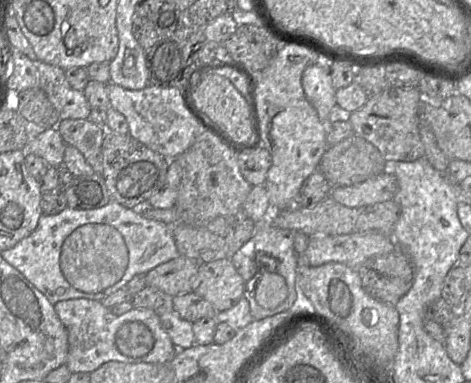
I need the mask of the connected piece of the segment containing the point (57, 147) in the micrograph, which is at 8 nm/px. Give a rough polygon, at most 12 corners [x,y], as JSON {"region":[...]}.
{"region":[[48,128],[22,149],[50,167],[63,164],[66,144]]}

